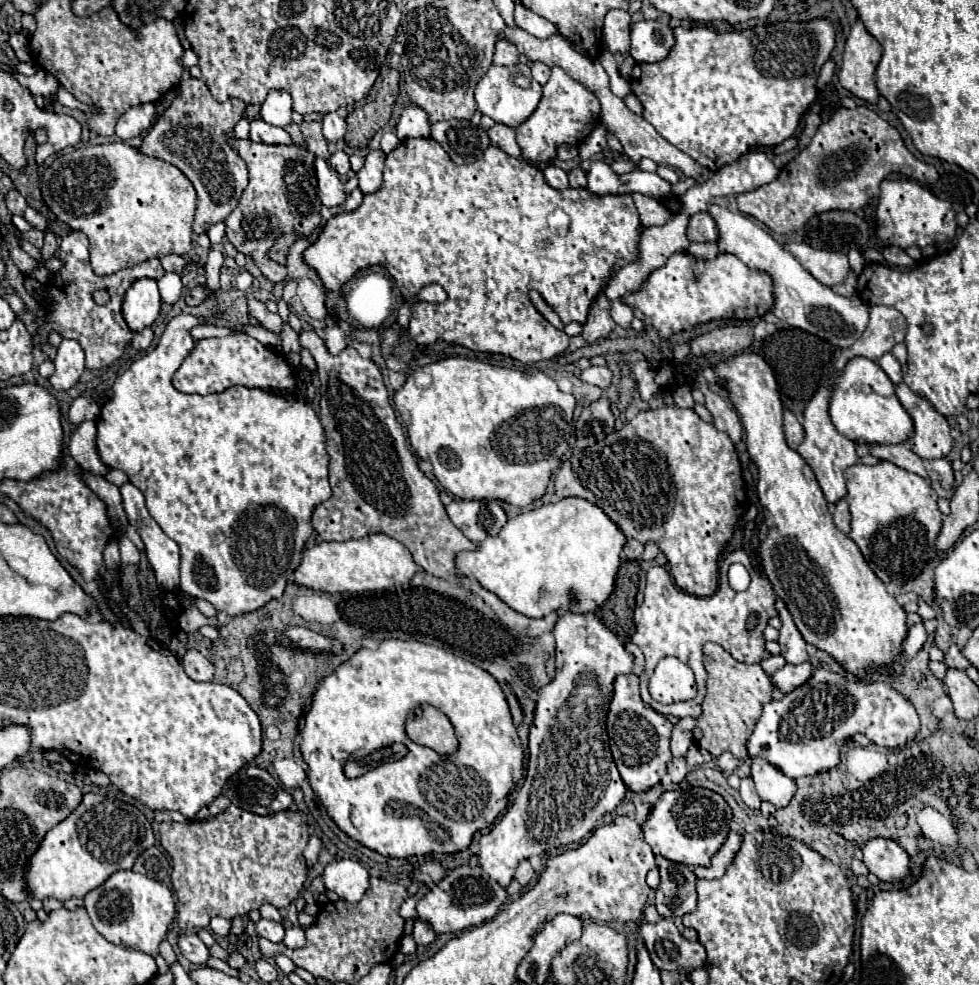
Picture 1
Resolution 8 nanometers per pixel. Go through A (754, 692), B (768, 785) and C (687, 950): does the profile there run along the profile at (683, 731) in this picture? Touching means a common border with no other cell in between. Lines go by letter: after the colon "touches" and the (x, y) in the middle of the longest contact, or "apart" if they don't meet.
A: touches (693, 731)
B: apart
C: apart

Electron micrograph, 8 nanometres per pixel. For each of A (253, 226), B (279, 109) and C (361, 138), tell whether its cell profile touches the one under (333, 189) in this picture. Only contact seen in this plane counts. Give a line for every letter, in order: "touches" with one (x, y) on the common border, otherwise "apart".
A: touches (316, 182)
B: apart
C: apart

